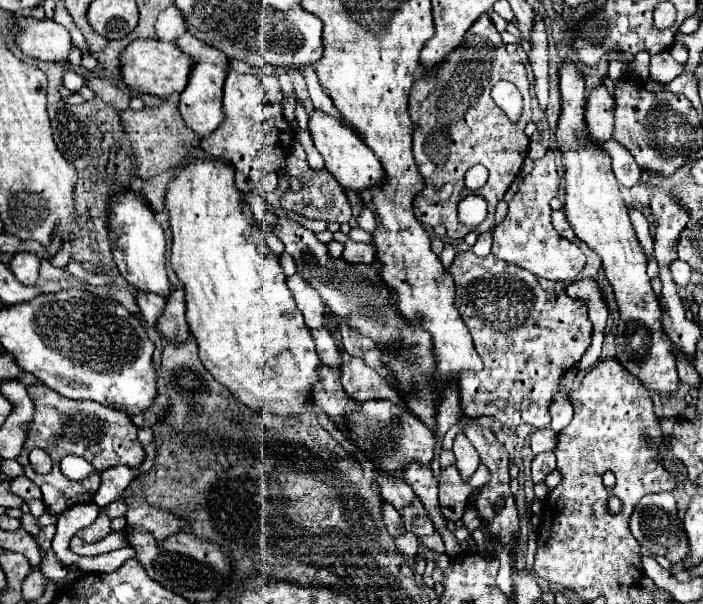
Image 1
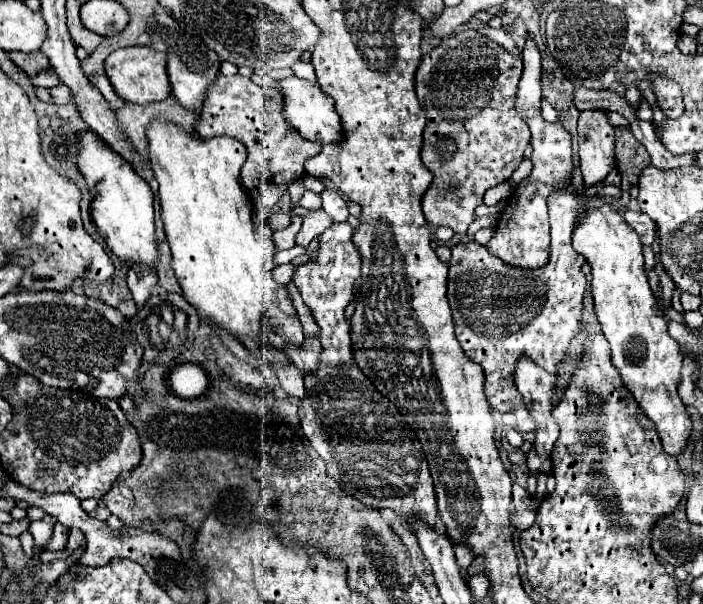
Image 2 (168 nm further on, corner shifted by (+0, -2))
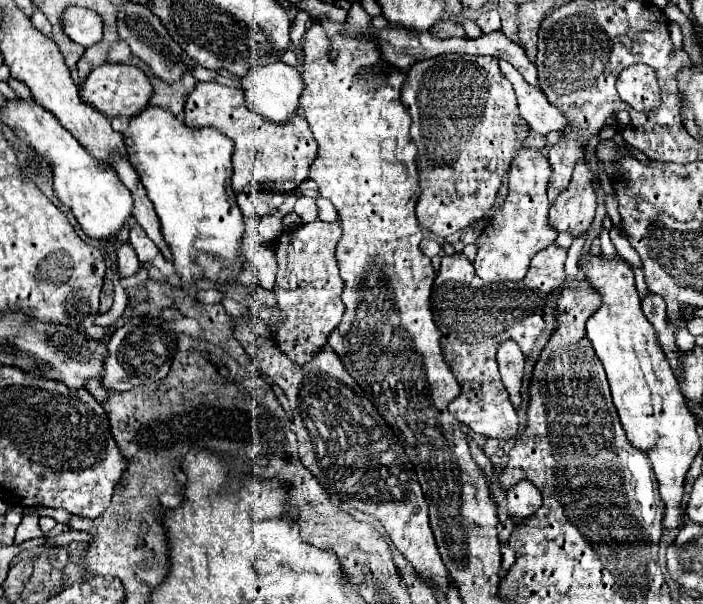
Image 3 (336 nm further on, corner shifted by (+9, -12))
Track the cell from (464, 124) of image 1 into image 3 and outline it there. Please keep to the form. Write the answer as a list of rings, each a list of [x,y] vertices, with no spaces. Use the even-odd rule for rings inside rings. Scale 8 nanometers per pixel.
[[[437,56],[415,62],[407,70],[401,88],[401,104],[411,114],[411,138],[417,144],[417,170],[421,194],[417,200],[419,226],[447,238],[457,230],[467,228],[475,220],[483,220],[493,208],[501,178],[509,172],[511,162],[529,128],[517,108],[517,98],[511,82],[501,74],[495,56]]]

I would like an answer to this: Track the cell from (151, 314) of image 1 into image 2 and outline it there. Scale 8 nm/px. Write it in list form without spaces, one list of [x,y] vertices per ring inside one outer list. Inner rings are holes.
[[[130,270],[128,272],[128,288],[138,306],[144,306],[152,296],[152,290],[158,286],[158,276],[148,274],[148,270]]]

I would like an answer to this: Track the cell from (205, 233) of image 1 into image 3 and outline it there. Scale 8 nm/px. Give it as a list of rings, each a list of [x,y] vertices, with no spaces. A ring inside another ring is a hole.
[[[157,106],[145,108],[135,118],[131,118],[129,126],[123,132],[123,138],[125,138],[131,166],[139,174],[147,190],[147,196],[151,198],[155,212],[161,220],[161,230],[173,252],[173,264],[183,280],[183,290],[195,298],[197,290],[193,288],[193,280],[203,278],[203,268],[195,260],[199,250],[225,260],[229,272],[235,270],[241,258],[241,238],[245,226],[243,226],[243,214],[235,202],[235,192],[231,190],[233,144],[217,128],[187,126],[183,120],[175,118],[175,114],[171,114],[167,108],[157,108]]]

